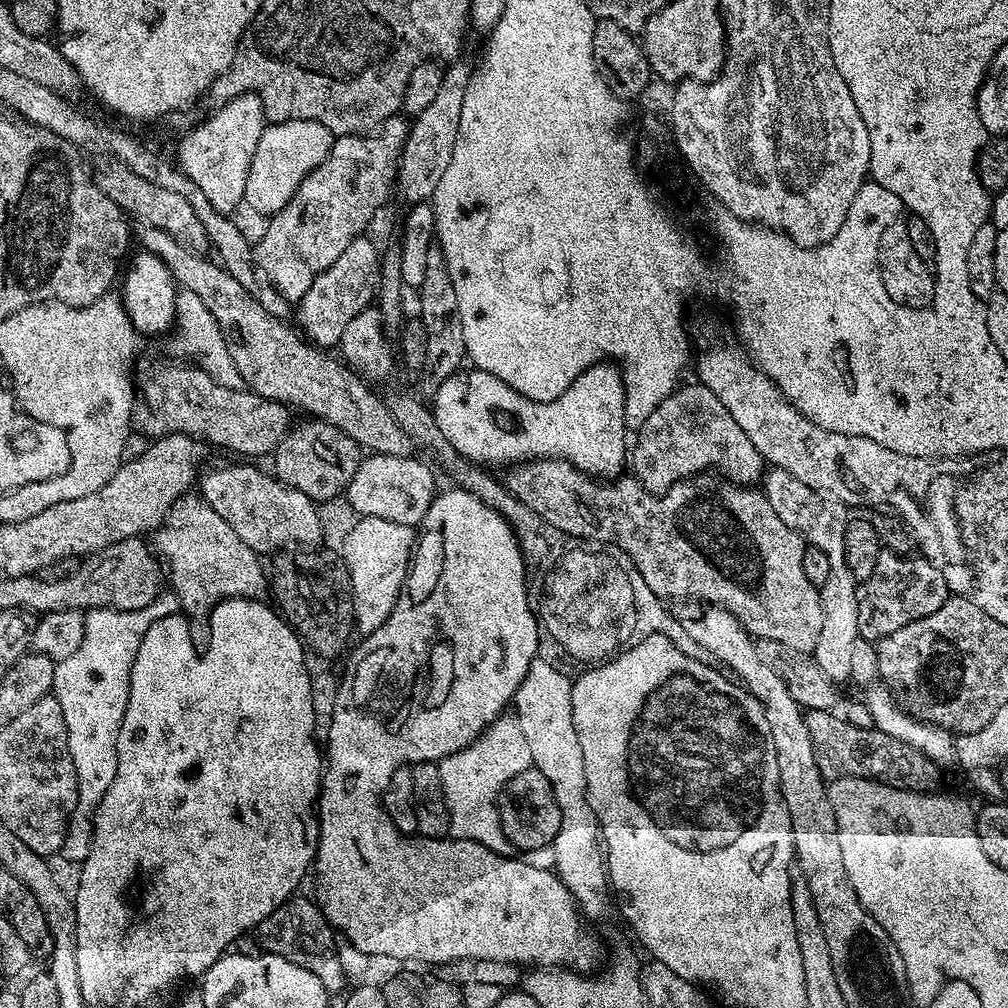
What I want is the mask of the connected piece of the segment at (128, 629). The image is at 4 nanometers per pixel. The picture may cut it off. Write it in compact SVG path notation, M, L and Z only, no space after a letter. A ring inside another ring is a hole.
M171 590L157 596L150 606L138 610L87 609L82 646L78 646L70 658L56 661L51 695L56 697L58 706L62 706L62 718L66 718L70 758L74 758L78 778L76 809L68 817L62 849L62 856L68 860L82 862L90 854L92 817L96 814L98 802L102 802L102 794L110 790L114 774L118 774L118 730L130 698L130 674L138 646L142 646L142 638L155 620L175 616L180 611L180 599Z

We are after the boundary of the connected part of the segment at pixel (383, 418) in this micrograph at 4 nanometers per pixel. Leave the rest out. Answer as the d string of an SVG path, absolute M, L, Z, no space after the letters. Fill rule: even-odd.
M145 227L143 231L139 247L143 251L162 258L162 262L170 270L172 279L177 285L185 292L198 294L198 298L202 298L202 306L206 306L206 310L214 314L214 322L218 322L218 326L224 331L224 341L230 350L230 358L234 358L238 374L242 376L245 385L251 391L258 393L262 398L283 404L289 409L301 408L302 411L308 412L304 414L309 417L319 418L327 424L338 426L338 430L354 438L354 442L369 453L382 456L413 455L412 439L406 434L406 430L402 430L402 426L398 426L394 414L390 414L385 397L375 396L367 388L369 385L353 369L349 368L343 359L335 360L332 354L325 349L317 348L315 344L305 339L291 323L278 317L272 317L263 308L254 292L242 286L215 259L206 260L205 255L184 247L173 236L166 234L166 230Z

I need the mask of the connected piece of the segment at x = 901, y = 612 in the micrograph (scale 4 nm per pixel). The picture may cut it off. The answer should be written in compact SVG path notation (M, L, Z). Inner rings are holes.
M882 550L874 562L874 574L856 585L858 598L858 630L867 641L878 642L918 618L926 618L938 610L948 599L946 578L920 554L901 554Z

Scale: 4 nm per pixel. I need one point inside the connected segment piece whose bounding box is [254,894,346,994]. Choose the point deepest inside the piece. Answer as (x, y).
(297, 931)

